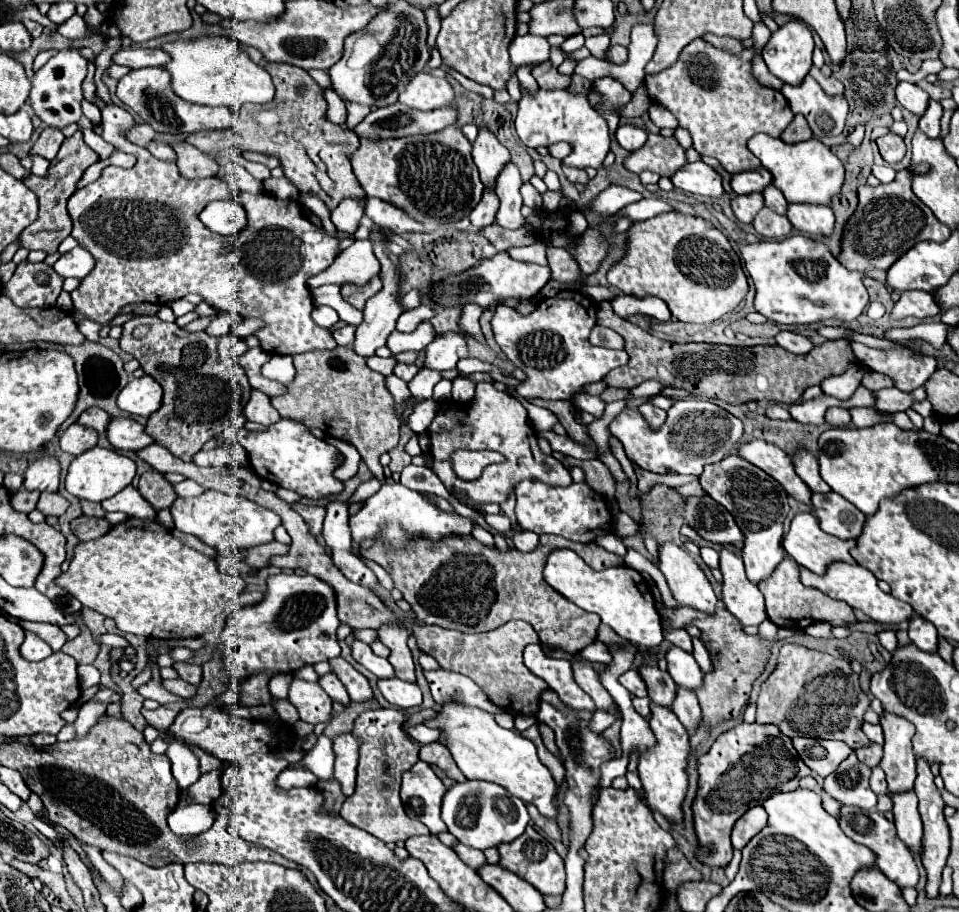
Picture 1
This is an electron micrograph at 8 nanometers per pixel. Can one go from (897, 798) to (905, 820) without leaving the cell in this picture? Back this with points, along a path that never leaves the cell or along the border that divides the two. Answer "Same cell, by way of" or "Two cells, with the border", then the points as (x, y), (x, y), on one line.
Same cell, by way of (902, 810)

